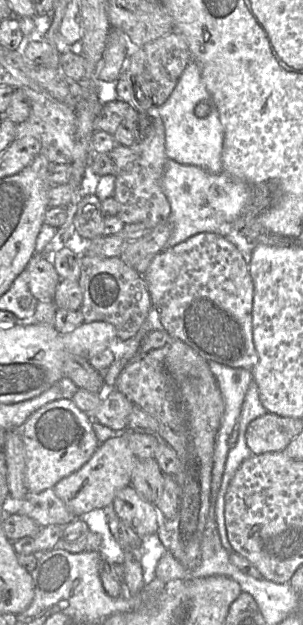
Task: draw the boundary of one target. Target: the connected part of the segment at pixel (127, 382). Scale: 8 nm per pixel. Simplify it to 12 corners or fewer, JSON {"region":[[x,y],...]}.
{"region":[[164,329],[114,388],[176,452],[178,506],[157,534],[200,558],[224,412],[208,362]]}

